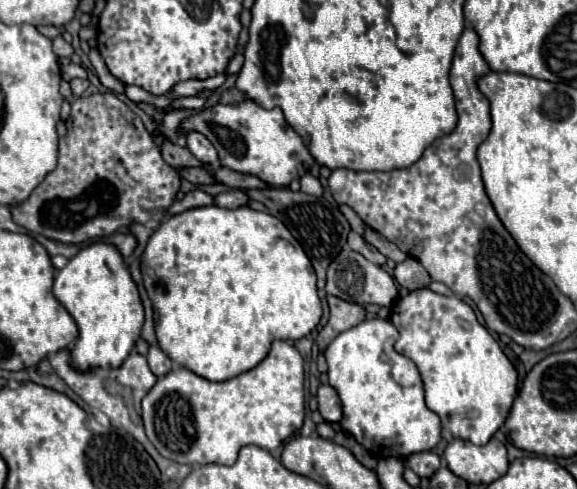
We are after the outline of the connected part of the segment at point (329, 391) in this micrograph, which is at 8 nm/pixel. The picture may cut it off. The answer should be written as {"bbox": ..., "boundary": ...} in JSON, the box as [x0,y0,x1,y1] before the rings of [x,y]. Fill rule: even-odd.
{"bbox":[318,385,342,423],"boundary":[[[320,385],[318,389],[318,407],[320,407],[320,413],[326,421],[332,421],[332,423],[338,423],[342,419],[342,405],[340,405],[340,397],[336,393],[336,389],[332,385]]]}

